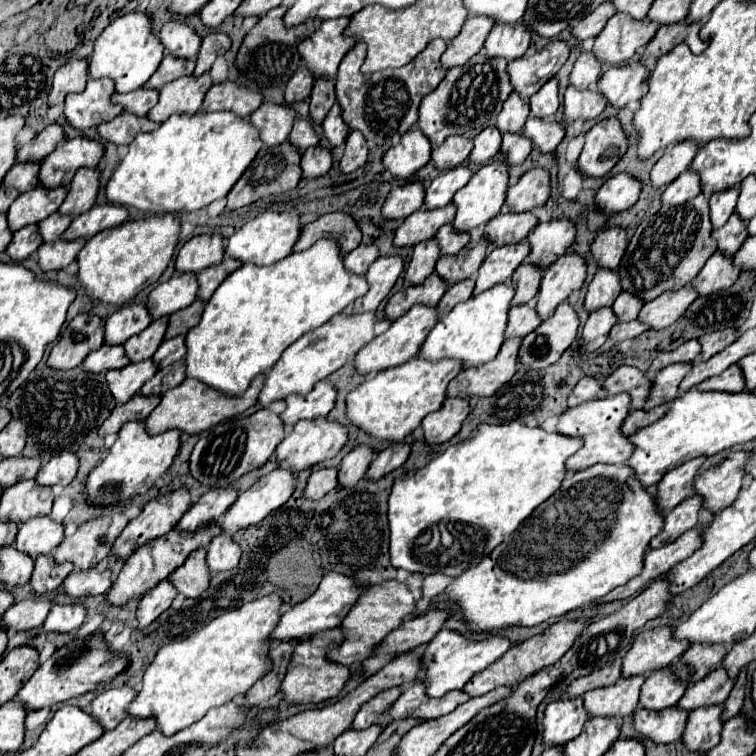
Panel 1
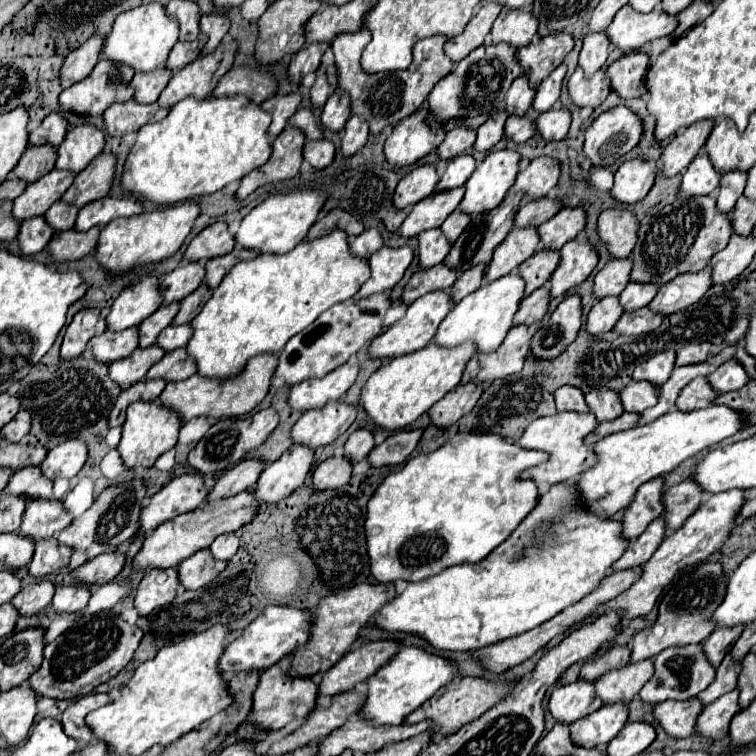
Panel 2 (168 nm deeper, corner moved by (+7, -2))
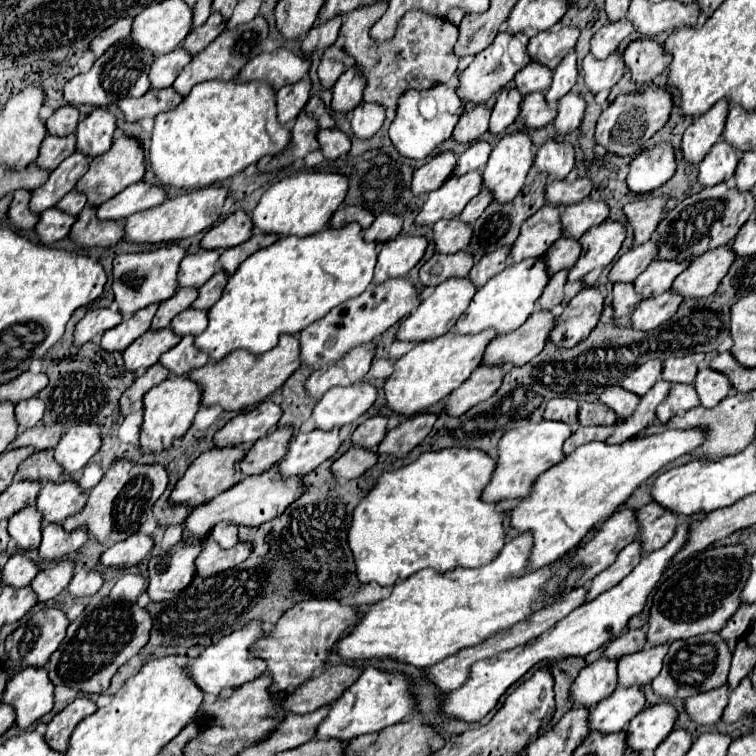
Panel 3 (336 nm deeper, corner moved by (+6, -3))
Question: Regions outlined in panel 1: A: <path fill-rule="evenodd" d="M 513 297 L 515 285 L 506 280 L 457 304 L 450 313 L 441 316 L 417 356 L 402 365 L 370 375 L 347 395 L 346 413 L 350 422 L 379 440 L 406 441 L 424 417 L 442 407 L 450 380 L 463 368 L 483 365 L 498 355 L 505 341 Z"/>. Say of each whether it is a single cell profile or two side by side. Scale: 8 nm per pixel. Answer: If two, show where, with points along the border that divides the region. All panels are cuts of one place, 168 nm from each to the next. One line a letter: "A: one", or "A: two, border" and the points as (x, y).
A: two, border (416, 356), (422, 356), (433, 361), (444, 357), (456, 358), (463, 367)

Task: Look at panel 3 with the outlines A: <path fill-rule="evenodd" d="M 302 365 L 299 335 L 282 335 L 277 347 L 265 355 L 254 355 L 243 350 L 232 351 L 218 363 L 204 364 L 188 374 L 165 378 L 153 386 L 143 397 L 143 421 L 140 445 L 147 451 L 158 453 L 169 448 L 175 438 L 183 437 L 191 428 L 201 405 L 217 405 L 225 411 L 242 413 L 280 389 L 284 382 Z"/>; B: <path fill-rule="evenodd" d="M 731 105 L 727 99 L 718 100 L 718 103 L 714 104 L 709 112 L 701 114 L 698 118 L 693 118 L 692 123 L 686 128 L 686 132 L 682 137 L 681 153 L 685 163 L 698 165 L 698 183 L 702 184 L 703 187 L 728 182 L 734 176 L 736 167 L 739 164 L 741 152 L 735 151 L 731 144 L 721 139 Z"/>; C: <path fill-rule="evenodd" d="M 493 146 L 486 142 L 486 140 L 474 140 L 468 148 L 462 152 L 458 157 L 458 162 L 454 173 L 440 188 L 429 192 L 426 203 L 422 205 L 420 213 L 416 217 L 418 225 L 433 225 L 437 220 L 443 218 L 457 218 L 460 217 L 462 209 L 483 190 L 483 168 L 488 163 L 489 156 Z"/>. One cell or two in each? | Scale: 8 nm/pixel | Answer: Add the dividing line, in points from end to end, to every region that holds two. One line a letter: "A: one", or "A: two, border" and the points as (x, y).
A: two, border (189, 373), (201, 388), (201, 404)
B: two, border (720, 138), (699, 162), (699, 165)
C: two, border (480, 171), (471, 170), (459, 175), (453, 173)

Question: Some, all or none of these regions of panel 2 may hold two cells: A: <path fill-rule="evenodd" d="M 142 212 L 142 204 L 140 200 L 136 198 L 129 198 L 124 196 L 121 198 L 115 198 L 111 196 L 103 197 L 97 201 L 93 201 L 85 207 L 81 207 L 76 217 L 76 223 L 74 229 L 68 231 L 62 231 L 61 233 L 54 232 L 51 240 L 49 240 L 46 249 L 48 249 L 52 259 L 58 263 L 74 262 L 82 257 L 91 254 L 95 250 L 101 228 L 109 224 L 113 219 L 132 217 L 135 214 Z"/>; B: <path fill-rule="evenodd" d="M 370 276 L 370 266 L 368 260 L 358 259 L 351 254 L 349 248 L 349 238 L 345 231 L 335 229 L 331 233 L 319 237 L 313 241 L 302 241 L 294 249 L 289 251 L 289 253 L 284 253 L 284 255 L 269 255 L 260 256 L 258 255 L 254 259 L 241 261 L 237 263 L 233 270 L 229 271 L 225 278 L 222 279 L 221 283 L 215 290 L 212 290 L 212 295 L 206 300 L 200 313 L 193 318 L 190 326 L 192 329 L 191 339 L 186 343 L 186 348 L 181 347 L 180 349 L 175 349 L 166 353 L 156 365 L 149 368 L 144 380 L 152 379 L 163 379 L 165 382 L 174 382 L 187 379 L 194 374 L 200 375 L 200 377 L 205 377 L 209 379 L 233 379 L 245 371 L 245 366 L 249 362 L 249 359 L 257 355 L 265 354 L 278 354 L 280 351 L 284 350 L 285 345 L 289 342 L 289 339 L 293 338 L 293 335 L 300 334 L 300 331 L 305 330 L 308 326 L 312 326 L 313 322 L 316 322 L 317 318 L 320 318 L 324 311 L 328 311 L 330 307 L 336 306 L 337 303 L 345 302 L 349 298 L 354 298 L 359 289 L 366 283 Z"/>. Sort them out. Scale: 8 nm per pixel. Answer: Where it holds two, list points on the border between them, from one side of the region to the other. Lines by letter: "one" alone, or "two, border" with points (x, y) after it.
A: two, border (100, 228), (92, 226), (88, 230), (83, 231), (73, 229)
B: two, border (186, 348), (186, 352), (194, 362), (196, 373)

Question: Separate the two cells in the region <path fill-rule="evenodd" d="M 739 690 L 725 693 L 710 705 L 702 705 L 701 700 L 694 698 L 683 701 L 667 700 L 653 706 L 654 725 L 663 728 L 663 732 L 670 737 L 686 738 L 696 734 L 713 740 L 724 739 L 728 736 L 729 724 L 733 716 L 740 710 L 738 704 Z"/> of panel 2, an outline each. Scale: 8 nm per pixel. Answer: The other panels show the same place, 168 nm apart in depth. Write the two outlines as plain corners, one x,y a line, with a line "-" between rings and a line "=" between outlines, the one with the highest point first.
735,689
725,693
710,705
704,705
697,716
694,734
713,740
728,736
729,724
740,710
738,694
739,690
=
694,698
683,701
667,700
653,706
654,725
663,728
670,737
686,738
694,734
697,716
703,709
701,700

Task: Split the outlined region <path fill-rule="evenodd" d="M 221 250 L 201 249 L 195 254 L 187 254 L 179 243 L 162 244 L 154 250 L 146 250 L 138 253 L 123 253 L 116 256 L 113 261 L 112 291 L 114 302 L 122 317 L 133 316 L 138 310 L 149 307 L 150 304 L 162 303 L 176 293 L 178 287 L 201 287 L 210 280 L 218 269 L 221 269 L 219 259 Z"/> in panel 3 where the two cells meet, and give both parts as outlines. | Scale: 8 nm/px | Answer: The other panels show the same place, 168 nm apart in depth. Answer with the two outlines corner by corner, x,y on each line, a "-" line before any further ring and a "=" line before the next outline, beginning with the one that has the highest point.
179,243
162,244
154,250
138,253
123,253
113,261
112,291
114,302
122,317
133,316
138,310
150,304
162,303
178,290
178,272
180,263
187,252
=
201,248
195,254
187,254
180,263
179,287
201,287
205,284
221,269
220,256
221,250

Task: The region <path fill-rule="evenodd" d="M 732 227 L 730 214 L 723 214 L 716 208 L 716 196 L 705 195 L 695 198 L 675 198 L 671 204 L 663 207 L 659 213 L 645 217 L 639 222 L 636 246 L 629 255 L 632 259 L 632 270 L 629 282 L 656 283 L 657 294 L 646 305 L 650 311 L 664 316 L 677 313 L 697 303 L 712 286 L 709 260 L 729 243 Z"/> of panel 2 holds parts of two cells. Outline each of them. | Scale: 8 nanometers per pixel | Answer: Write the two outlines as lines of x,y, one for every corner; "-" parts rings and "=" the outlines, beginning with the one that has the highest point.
705,195
695,198
675,198
671,204
663,207
659,213
645,217
639,222
636,246
629,255
632,259
632,270
629,282
656,283
658,288
673,280
682,273
697,273
708,267
709,260
729,243
732,227
730,214
723,214
716,208
716,196
=
710,266
697,273
682,273
658,288
657,294
646,307
657,314
669,316
697,303
711,286

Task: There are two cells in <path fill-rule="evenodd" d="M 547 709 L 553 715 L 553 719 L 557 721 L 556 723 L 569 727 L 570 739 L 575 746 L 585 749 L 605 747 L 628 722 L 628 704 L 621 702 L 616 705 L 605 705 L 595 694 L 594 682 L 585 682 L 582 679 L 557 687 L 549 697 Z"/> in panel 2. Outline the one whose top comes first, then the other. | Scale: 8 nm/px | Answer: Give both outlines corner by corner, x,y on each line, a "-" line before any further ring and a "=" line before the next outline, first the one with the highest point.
578,679
574,683
557,687
549,697
547,709
556,723
571,725
575,721
587,717
604,705
597,698
594,682
=
628,704
602,705
587,717
569,725
570,739
578,747
606,746
627,724

